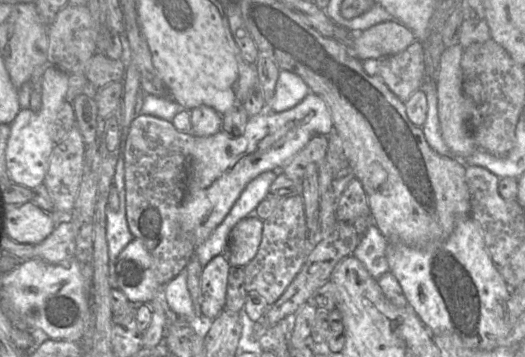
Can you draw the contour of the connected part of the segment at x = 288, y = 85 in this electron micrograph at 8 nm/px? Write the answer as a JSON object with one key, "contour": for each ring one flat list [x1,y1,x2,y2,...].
{"contour":[[280,70,275,94,267,109,277,113,289,110,302,102,309,92,308,85,300,76]]}

